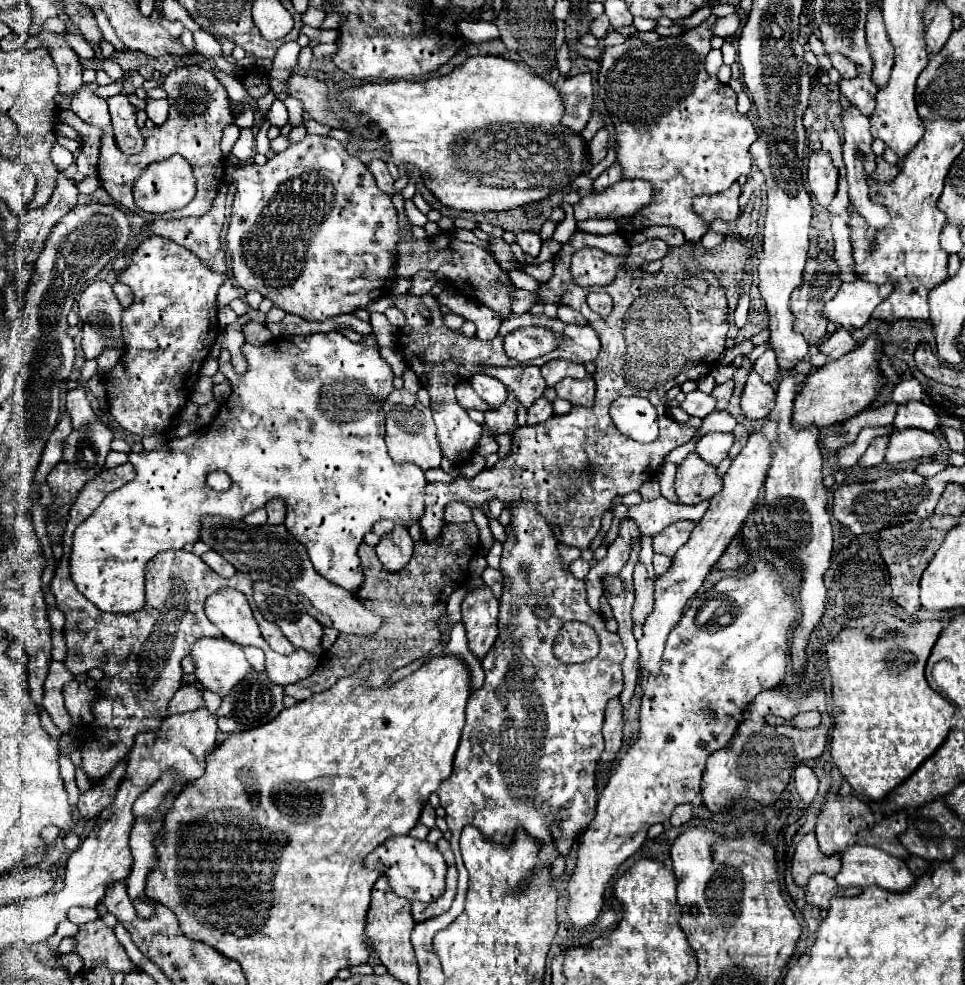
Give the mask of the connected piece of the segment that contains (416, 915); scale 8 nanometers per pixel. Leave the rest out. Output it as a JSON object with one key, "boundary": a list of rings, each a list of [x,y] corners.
{"boundary":[[[453,883],[453,885],[447,885],[445,893],[437,901],[433,901],[433,903],[413,903],[413,919],[415,921],[425,921],[429,917],[445,913],[451,907],[451,901],[453,901],[455,893],[457,893],[457,887]]]}

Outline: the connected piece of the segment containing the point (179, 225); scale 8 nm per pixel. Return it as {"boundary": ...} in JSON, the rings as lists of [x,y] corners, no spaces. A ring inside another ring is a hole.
{"boundary":[[[221,185],[219,187],[219,195],[217,199],[213,201],[213,207],[211,211],[207,211],[203,217],[181,217],[181,219],[171,219],[171,221],[155,221],[153,223],[153,231],[161,237],[167,237],[179,245],[183,245],[185,249],[193,251],[197,257],[201,257],[207,265],[211,265],[215,271],[219,273],[227,273],[227,263],[225,263],[225,251],[221,247],[221,241],[219,241],[219,233],[221,233],[221,227],[223,227],[223,221],[225,221],[225,193],[227,193],[227,185]]]}

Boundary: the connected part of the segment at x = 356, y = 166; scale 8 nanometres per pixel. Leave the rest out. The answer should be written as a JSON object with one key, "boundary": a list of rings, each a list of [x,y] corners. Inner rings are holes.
{"boundary":[[[305,135],[305,139],[301,139],[295,145],[289,145],[283,153],[273,155],[265,165],[257,165],[257,163],[231,165],[231,163],[227,163],[225,179],[235,183],[235,187],[237,187],[233,211],[231,211],[231,223],[229,223],[229,229],[227,229],[227,251],[231,255],[233,277],[245,293],[259,291],[263,297],[271,299],[273,305],[283,309],[285,313],[295,313],[295,315],[309,319],[309,321],[323,321],[327,317],[335,317],[335,315],[341,315],[341,313],[353,313],[355,309],[365,309],[371,301],[375,301],[375,299],[379,299],[379,297],[383,297],[391,291],[393,285],[385,285],[385,283],[391,283],[393,279],[397,279],[395,267],[393,267],[395,265],[395,245],[397,245],[397,239],[399,239],[395,205],[393,205],[391,197],[387,197],[387,193],[383,193],[375,185],[375,179],[373,179],[371,171],[367,169],[367,165],[361,163],[355,155],[351,155],[337,139],[321,137],[321,135]],[[371,279],[377,279],[381,285],[367,283]]]}

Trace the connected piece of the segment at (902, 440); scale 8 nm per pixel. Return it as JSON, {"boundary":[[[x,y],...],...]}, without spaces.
{"boundary":[[[903,429],[893,431],[885,461],[887,463],[901,463],[901,461],[917,461],[923,457],[933,457],[941,451],[939,439],[923,429]]]}

